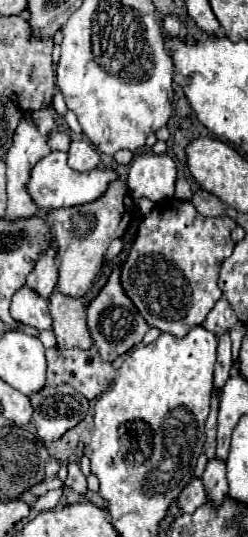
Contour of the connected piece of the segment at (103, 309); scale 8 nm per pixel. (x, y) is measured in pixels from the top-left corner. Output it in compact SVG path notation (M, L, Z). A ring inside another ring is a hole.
M117 263L113 267L105 287L87 307L87 327L91 329L93 345L97 347L99 355L107 363L115 361L119 355L123 355L129 349L133 349L135 345L139 345L143 335L149 331L147 321L143 321L141 313L135 309L135 305L131 305L131 299L123 293L123 287L119 285L119 273L121 273L121 263Z

